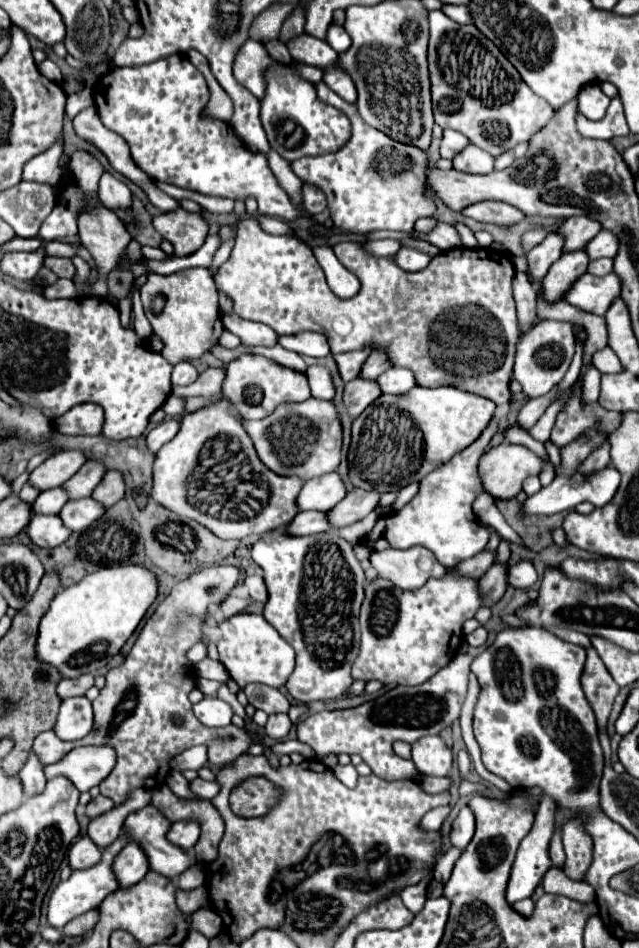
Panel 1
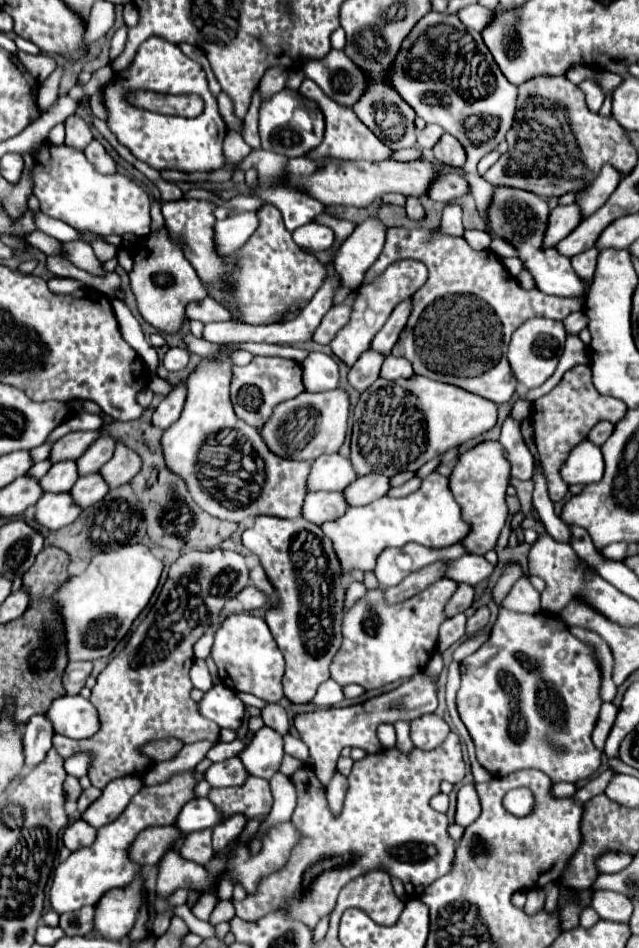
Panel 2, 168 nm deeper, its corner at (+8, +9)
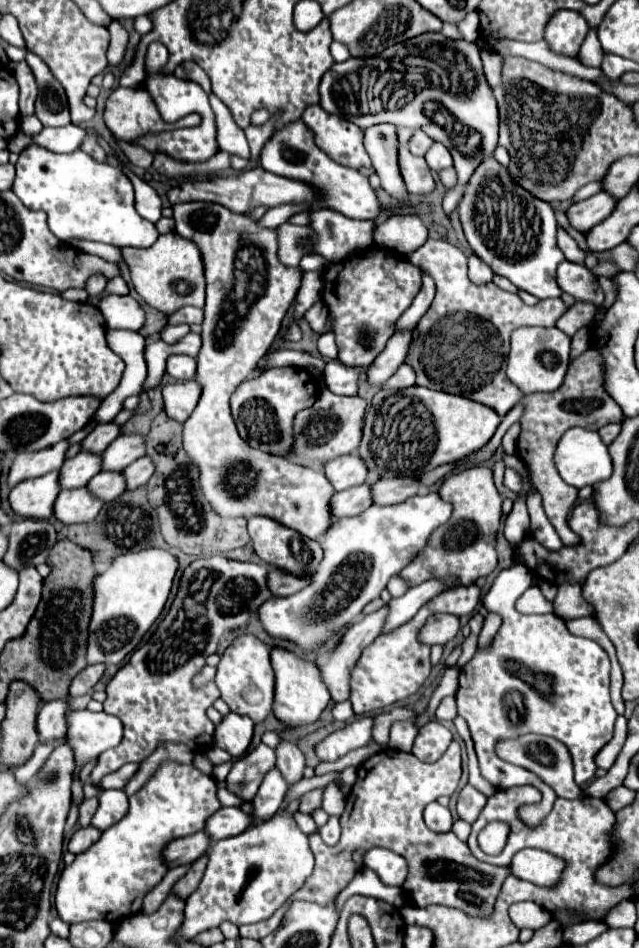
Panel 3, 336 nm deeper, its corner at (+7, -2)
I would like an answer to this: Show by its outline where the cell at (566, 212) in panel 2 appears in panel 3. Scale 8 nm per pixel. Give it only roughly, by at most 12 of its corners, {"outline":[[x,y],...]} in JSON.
{"outline":[[598,193],[570,205],[572,229],[586,233],[612,213],[616,201]]}

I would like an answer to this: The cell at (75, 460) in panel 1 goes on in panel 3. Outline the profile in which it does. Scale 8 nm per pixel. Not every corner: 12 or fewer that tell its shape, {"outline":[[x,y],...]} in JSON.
{"outline":[[114,423],[96,425],[80,449],[100,455],[118,435]]}

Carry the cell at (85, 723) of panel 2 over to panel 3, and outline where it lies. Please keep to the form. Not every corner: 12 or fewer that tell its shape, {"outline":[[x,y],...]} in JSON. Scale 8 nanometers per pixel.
{"outline":[[88,709],[66,713],[66,745],[80,771],[122,741],[122,723]]}

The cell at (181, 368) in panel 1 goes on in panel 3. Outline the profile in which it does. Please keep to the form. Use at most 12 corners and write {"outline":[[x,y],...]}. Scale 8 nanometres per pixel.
{"outline":[[168,357],[166,373],[178,381],[194,379],[196,359]]}

